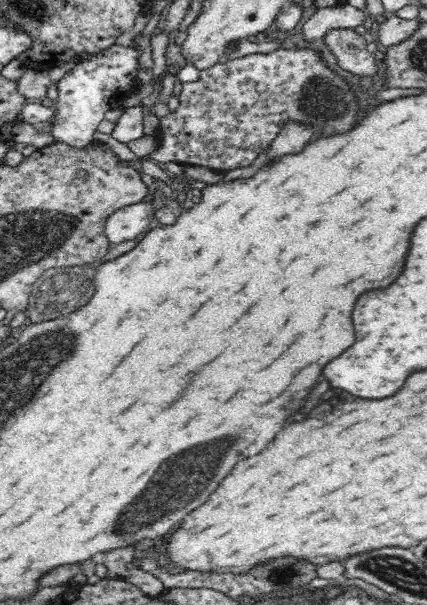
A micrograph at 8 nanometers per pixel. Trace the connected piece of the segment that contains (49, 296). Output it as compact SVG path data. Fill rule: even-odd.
M90 265L56 268L41 275L33 286L27 309L24 311L28 318L27 323L54 320L86 305L94 292L94 277L95 269Z

